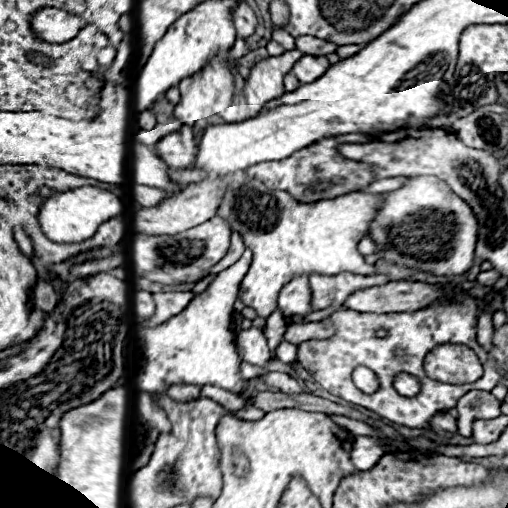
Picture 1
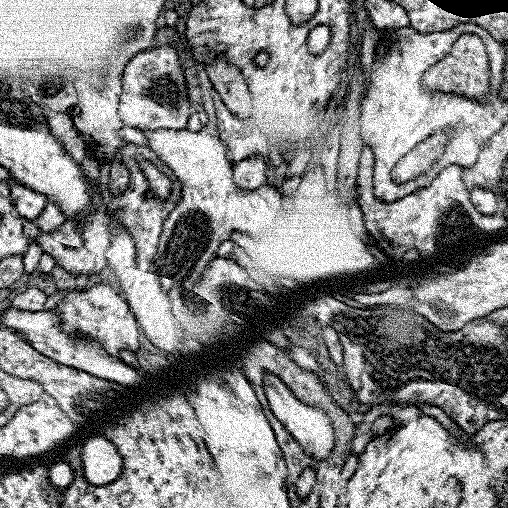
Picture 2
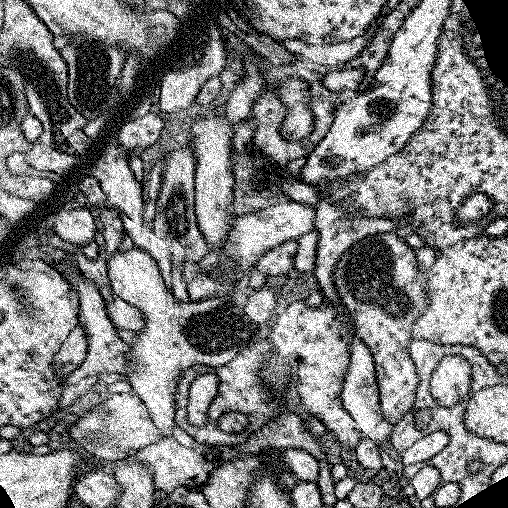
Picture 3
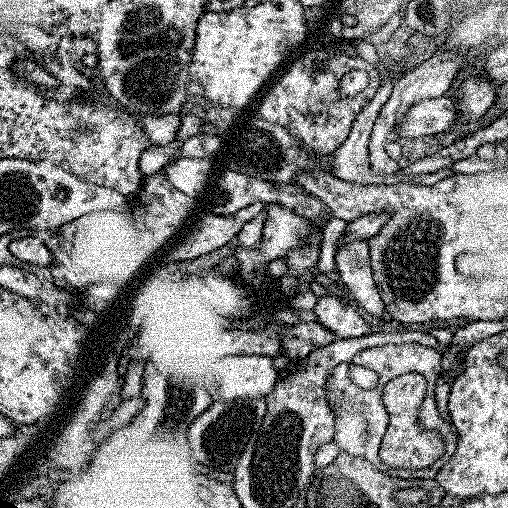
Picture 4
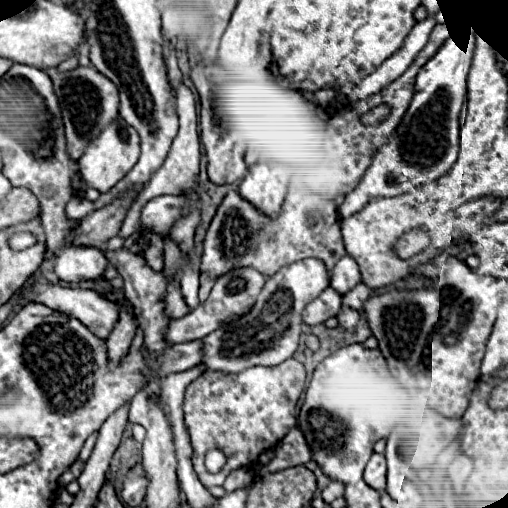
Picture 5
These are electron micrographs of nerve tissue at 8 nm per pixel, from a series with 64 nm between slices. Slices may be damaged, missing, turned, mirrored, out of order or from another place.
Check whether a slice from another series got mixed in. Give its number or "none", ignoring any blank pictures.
none

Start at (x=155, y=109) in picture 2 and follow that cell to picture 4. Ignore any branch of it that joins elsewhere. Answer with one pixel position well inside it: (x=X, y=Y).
(x=429, y=118)

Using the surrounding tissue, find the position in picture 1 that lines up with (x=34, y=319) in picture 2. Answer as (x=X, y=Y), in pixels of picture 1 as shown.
(x=229, y=16)

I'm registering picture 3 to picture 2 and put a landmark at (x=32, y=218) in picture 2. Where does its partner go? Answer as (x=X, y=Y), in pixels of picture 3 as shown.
(x=316, y=482)

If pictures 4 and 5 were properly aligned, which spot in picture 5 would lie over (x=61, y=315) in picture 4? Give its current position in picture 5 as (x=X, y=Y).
(x=333, y=83)

